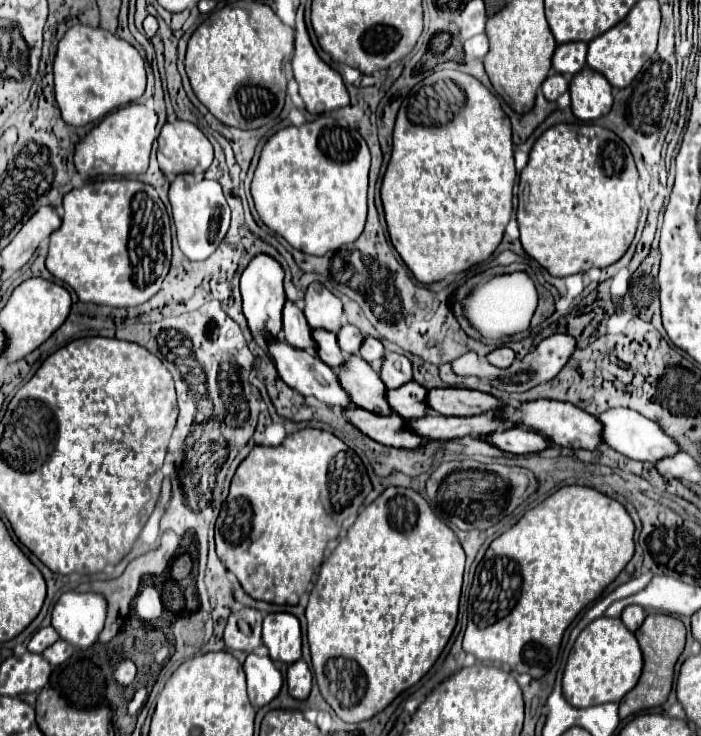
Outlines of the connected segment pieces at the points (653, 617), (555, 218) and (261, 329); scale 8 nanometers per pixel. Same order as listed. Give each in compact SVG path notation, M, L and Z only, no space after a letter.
M649 614L645 618L645 622L641 624L641 628L635 632L639 646L643 650L643 674L641 674L641 682L637 682L637 690L633 690L633 694L627 694L621 702L619 702L619 714L621 718L633 716L641 710L649 710L655 706L661 706L673 686L673 670L675 670L675 662L679 660L683 648L685 648L685 626L679 618L669 616L669 614Z
M555 124L545 130L529 152L529 162L521 170L517 220L521 244L551 276L571 276L591 268L615 264L629 248L641 214L637 192L637 168L625 142L607 128L595 124Z
M257 254L241 274L241 296L243 296L243 314L249 322L253 334L265 338L265 334L281 332L281 306L285 304L283 292L283 268L277 260L267 254Z

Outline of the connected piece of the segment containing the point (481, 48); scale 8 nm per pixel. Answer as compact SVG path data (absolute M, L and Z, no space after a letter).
M485 34L475 36L473 40L465 42L465 58L483 58L487 54L487 42Z

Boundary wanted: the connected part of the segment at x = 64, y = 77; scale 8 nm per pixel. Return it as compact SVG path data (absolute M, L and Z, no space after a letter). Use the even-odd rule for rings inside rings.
M73 26L59 42L53 64L55 96L61 116L71 126L101 120L111 110L135 102L145 92L145 60L125 40L101 28Z

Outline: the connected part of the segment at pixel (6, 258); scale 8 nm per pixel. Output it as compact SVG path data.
M53 206L39 208L19 230L19 234L9 242L7 248L1 252L1 268L5 270L5 278L25 266L33 252L37 250L39 242L45 240L51 232L61 226L61 218Z

